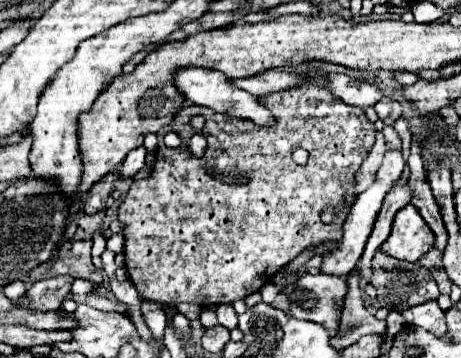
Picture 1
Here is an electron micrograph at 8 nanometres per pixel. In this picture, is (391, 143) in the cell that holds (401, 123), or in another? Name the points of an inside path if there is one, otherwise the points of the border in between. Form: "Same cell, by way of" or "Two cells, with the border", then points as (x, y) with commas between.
Two cells, with the border (393, 125), (394, 130), (398, 133), (398, 136), (401, 138), (401, 150)

